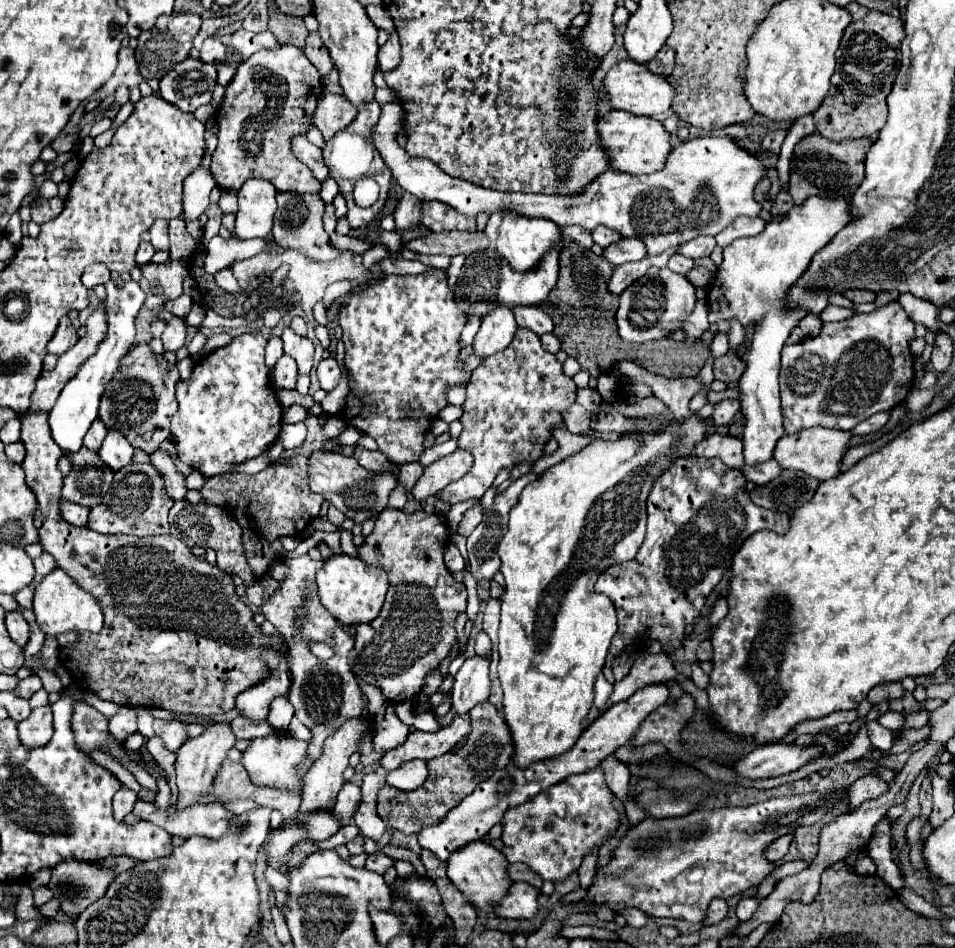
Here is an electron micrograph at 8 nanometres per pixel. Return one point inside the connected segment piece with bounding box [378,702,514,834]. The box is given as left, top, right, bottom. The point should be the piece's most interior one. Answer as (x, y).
(452, 776)

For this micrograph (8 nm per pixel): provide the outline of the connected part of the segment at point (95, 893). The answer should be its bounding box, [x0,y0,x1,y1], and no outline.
[48,860,116,916]

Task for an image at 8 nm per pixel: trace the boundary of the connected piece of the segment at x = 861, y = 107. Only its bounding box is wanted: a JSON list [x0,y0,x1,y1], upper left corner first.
[814,10,904,142]

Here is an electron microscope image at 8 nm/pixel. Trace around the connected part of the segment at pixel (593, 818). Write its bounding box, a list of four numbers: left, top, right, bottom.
[502,766,618,882]

